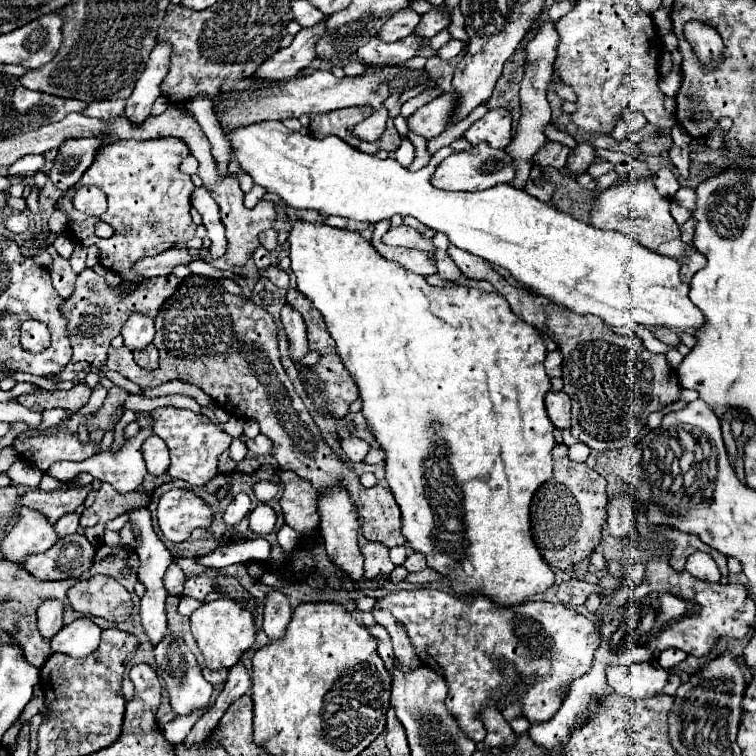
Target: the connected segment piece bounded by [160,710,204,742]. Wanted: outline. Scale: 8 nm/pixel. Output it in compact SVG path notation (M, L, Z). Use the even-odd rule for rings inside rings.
M204 710L200 712L194 712L190 716L176 716L174 720L166 722L160 726L162 734L166 740L172 740L172 742L184 742L184 738L188 736L188 732L192 730L192 726L196 724L196 720L204 714Z

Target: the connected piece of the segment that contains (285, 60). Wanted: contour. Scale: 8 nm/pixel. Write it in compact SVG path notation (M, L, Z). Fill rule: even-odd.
M326 18L322 20L322 24L316 24L312 28L302 28L294 36L294 42L288 48L278 50L270 60L266 60L256 70L256 76L264 80L284 80L296 76L316 58L316 44L320 42L324 28L326 28Z

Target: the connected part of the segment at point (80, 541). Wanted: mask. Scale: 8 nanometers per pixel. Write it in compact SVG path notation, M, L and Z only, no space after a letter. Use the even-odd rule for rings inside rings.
M70 534L60 538L44 554L30 556L24 562L24 568L42 580L62 580L62 578L80 578L94 562L94 546L82 534Z

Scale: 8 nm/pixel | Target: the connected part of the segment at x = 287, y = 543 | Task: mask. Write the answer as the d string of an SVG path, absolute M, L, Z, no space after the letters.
M284 524L282 528L280 528L280 532L278 532L278 544L282 546L282 550L286 552L292 552L292 548L298 544L298 540L300 540L300 534L294 530L294 528L290 528L288 524Z

